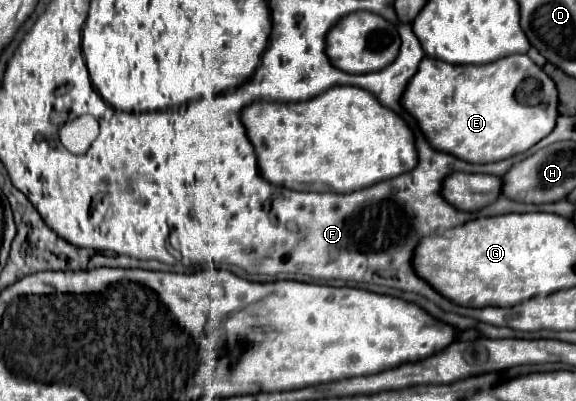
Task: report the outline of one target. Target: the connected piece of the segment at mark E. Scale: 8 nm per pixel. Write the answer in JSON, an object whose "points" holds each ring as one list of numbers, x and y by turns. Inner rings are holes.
{"points":[[509,55,487,65,451,65,425,57,419,65,419,71,411,77,401,99,401,105,417,119,425,139,433,149,451,153,469,163,495,163,531,149,555,129,555,121,559,117,557,103,559,99,555,83,527,55],[525,79,537,79,541,83,541,105,521,103,517,99,517,89]]}

